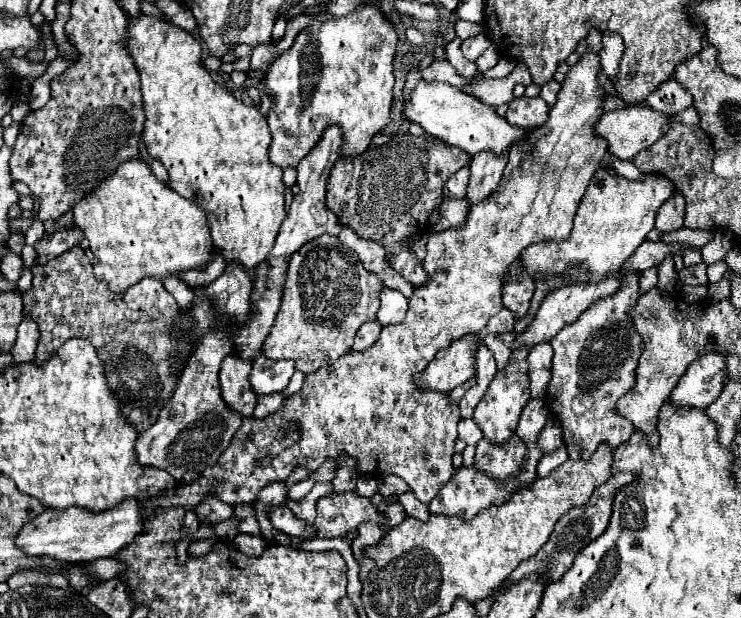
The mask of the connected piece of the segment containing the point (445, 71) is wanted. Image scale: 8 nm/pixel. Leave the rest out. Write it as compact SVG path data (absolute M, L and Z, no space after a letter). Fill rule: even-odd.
M434 61L430 67L422 71L422 79L426 83L448 83L456 89L466 89L470 85L470 79L458 75L448 61Z

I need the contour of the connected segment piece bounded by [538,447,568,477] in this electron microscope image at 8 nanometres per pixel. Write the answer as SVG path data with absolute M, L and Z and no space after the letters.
M560 447L560 449L552 451L552 453L546 453L546 455L538 461L538 477L546 477L546 475L552 473L554 469L558 469L566 459L568 459L566 447Z

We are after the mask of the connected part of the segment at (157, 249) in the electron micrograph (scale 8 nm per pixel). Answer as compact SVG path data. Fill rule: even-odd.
M142 159L126 161L90 197L74 205L74 223L94 253L96 279L122 293L144 277L168 279L184 271L204 269L214 255L214 243L204 211L158 181Z

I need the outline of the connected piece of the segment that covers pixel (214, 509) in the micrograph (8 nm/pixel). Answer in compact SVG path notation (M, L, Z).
M214 493L206 495L204 501L200 503L200 507L196 507L196 513L198 513L198 521L202 519L210 519L210 523L218 523L218 521L224 521L228 517L232 517L234 513L234 507L230 507L228 503L220 501Z

